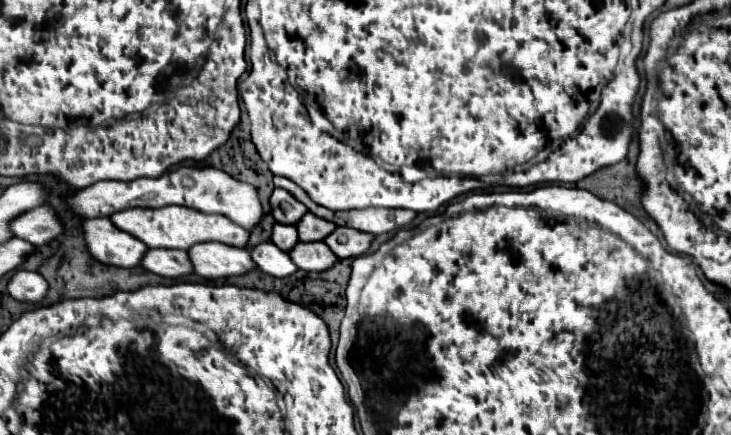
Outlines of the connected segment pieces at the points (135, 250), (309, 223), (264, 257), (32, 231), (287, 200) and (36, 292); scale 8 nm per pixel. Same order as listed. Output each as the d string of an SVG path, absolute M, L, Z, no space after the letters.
M91 218L83 220L83 238L87 252L107 266L135 268L141 262L141 256L147 252L145 244L131 238L127 232L121 232L111 224L109 218Z
M307 212L297 224L299 230L299 240L301 242L315 242L315 240L325 240L325 236L329 236L335 230L333 222L321 220L317 216L313 216L311 212Z
M261 242L251 250L251 258L259 270L269 276L285 278L297 270L297 266L289 260L289 254L279 250L273 242Z
M37 206L19 214L9 222L9 230L15 238L27 240L37 246L61 236L61 224L53 216L53 210L49 206Z
M281 188L273 190L273 194L269 196L269 204L273 218L281 224L295 224L307 212L305 206L297 204L297 200L293 200L293 196L289 196L289 192Z
M17 270L7 282L7 294L19 302L39 302L47 294L47 284L39 272Z

